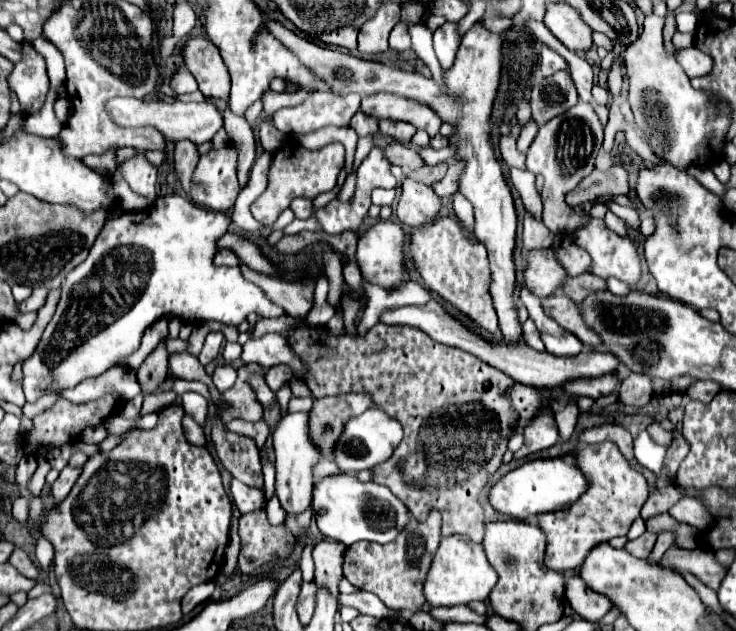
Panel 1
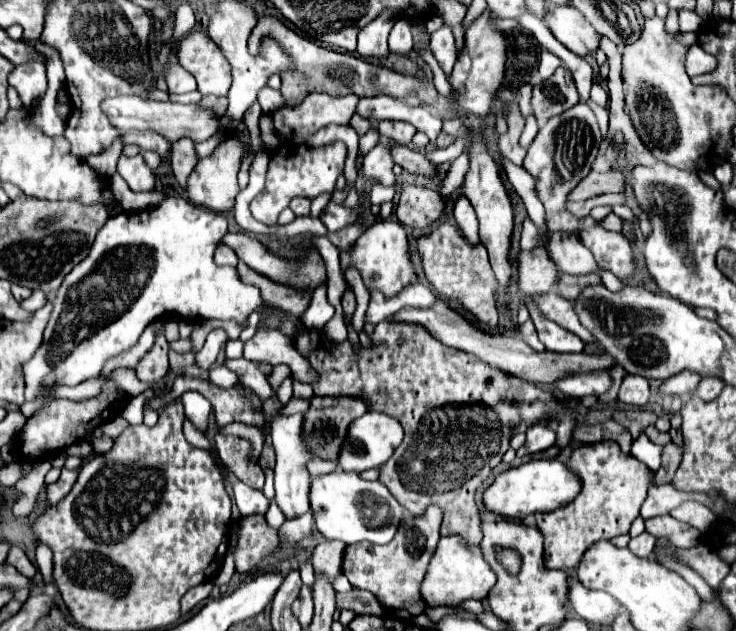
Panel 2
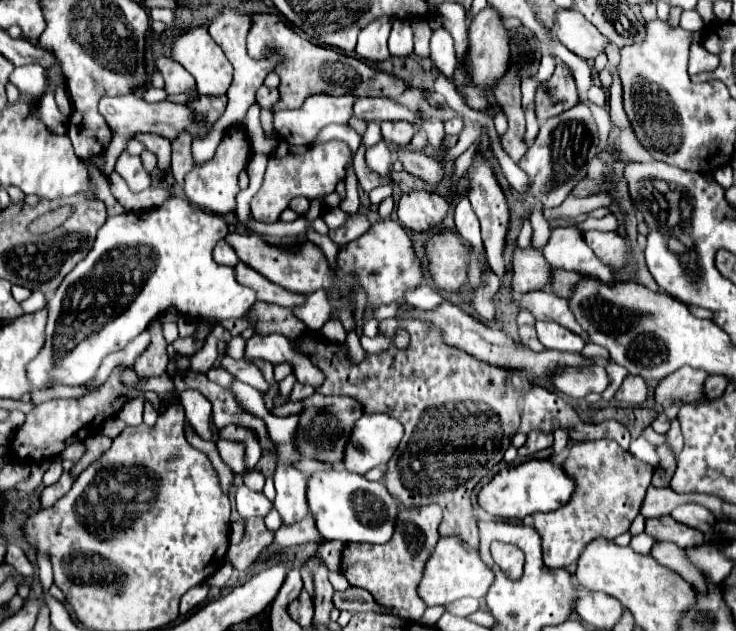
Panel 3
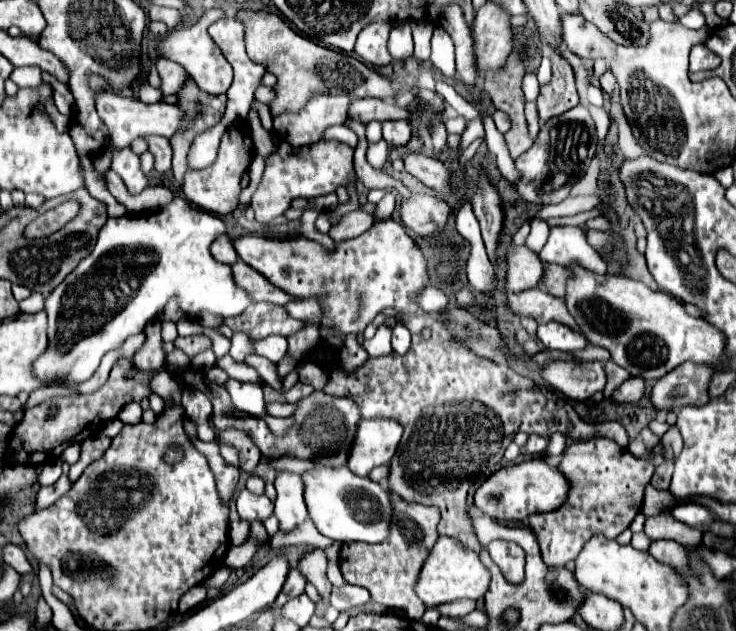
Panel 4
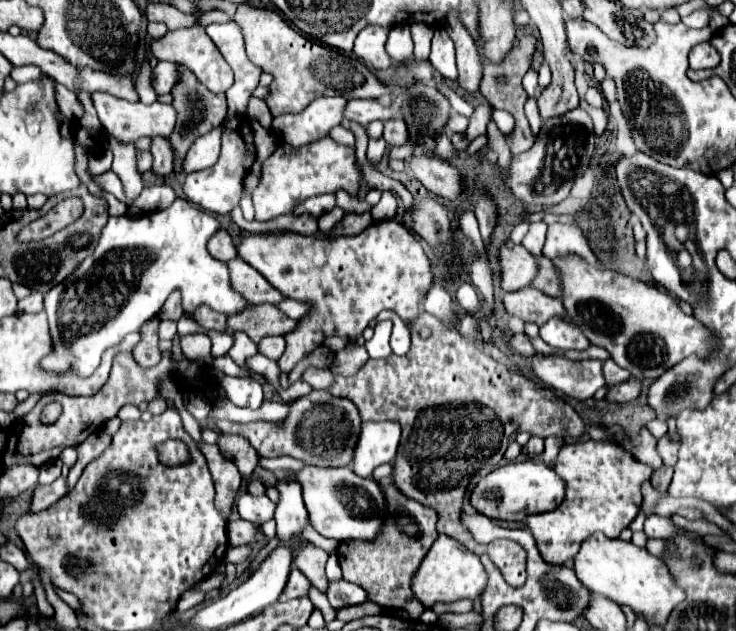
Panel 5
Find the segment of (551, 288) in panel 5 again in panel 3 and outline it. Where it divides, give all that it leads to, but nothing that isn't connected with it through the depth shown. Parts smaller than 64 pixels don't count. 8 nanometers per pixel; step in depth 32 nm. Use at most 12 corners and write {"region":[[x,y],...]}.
{"region":[[552,268],[552,292],[570,298],[576,272]]}

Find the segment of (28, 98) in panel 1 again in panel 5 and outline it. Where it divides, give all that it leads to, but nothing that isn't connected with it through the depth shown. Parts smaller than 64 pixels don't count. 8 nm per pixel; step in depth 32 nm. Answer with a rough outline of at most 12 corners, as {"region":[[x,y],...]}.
{"region":[[16,66],[10,76],[16,82],[28,82],[42,74],[40,68]]}

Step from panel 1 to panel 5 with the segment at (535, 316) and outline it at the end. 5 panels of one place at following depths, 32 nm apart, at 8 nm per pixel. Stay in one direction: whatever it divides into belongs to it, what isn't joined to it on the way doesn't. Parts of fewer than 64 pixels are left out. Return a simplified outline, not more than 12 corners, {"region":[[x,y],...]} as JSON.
{"region":[[548,320],[540,328],[546,344],[586,350],[590,342],[568,320]]}

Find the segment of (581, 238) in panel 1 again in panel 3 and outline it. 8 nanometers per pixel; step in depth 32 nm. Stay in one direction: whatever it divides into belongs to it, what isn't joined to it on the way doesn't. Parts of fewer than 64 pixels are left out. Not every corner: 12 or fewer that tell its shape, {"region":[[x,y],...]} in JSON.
{"region":[[584,232],[586,244],[608,266],[628,262],[628,244],[616,232]]}

